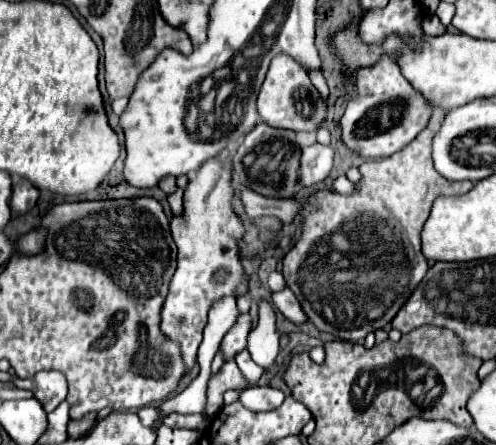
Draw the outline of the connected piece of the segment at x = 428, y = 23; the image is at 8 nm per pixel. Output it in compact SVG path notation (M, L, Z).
M435 14L424 16L421 26L424 33L430 36L440 36L447 30Z

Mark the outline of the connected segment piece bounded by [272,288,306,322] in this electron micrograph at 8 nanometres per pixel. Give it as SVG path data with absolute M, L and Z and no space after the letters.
M284 288L284 290L280 290L280 292L274 292L274 294L272 294L272 304L274 304L288 320L292 320L292 322L304 322L304 320L306 320L304 312L302 312L302 308L300 308L300 304L298 304L298 300L296 300L296 296L292 294L290 288Z

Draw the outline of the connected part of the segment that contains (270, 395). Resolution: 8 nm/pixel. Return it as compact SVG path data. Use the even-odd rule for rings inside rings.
M250 386L240 392L240 402L250 410L274 410L284 402L284 392L270 386Z

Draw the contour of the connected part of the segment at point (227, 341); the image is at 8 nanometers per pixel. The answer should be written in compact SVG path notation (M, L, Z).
M242 314L238 318L238 322L234 324L234 328L224 336L224 340L220 342L220 350L224 354L224 360L232 360L238 352L242 352L246 348L246 336L250 332L252 324L250 324L250 316Z

